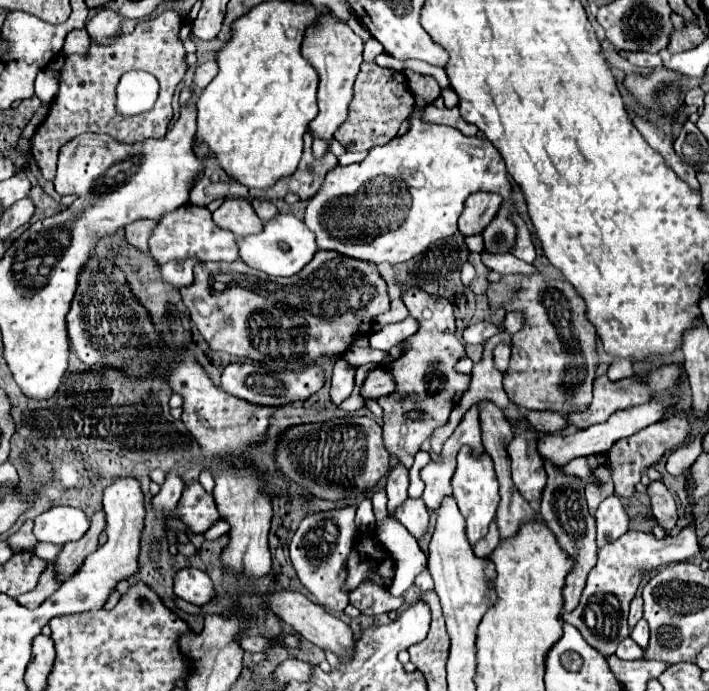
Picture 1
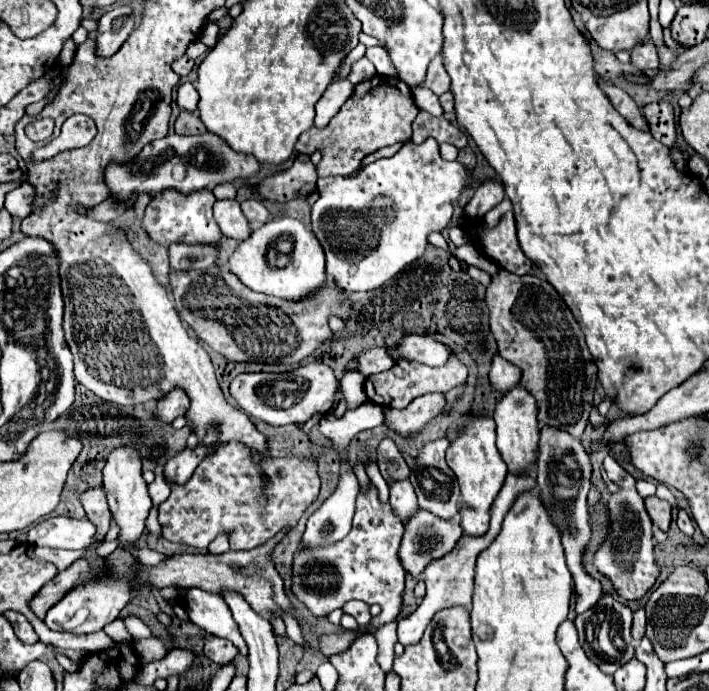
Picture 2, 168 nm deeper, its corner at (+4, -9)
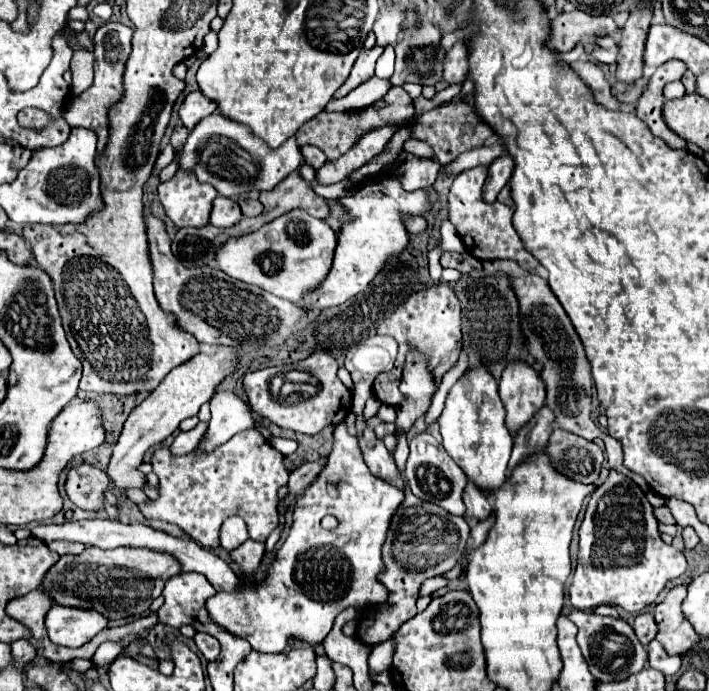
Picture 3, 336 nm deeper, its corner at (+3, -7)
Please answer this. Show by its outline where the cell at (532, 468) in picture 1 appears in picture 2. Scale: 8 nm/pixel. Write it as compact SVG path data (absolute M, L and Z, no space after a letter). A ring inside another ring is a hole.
M520 384L510 388L504 398L496 404L494 410L494 420L496 420L496 432L498 432L498 450L508 464L510 472L524 472L528 466L536 460L536 450L538 450L538 438L540 438L540 426L538 426L538 406L534 396L524 390Z

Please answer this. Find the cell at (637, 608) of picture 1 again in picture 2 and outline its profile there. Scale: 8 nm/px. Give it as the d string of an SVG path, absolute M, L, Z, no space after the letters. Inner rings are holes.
M640 608L638 612L634 612L634 624L632 624L634 640L640 642L644 638L644 632L646 632L646 616L644 616L644 610Z

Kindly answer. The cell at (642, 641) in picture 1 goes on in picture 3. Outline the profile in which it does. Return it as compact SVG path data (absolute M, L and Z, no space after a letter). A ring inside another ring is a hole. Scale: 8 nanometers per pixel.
M657 640L649 642L647 656L649 656L649 666L661 670L663 674L677 674L681 668L681 658L665 654L665 650L661 650L661 644Z

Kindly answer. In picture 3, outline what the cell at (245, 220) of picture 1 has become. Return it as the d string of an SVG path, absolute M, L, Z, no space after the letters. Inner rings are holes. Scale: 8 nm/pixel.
M217 196L213 202L213 212L211 212L211 224L217 228L231 228L243 218L241 208L235 200L227 196Z

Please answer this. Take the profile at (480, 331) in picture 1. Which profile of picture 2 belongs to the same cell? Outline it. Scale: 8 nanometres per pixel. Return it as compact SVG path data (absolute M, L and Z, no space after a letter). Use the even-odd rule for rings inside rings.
M410 334L396 350L390 350L390 354L394 360L406 358L428 366L442 366L450 358L450 348L442 342L436 342L432 336Z

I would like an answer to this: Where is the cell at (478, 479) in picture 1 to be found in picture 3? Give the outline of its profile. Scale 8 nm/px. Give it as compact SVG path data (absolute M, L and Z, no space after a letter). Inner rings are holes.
M485 368L467 370L465 376L457 380L457 384L449 390L445 408L439 416L439 426L443 436L443 448L469 478L469 484L465 486L465 492L463 492L467 518L485 520L491 514L493 504L487 498L487 494L481 494L481 492L493 492L501 488L507 478L505 472L507 472L513 438L507 432L503 420L505 420L505 408L497 394L497 382Z

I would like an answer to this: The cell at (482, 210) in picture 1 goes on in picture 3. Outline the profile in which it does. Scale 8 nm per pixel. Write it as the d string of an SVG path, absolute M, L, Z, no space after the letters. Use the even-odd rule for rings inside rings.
M499 156L491 166L489 166L489 174L485 180L485 188L483 188L483 200L485 202L495 202L497 194L501 192L501 188L509 182L513 172L513 160L509 156Z

